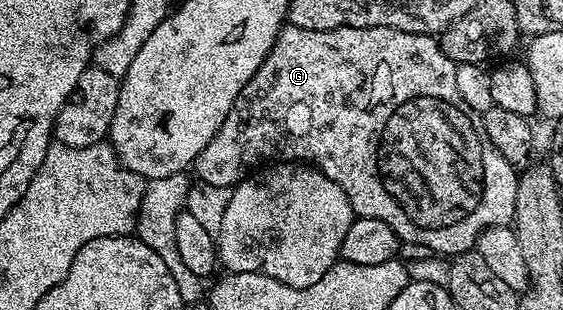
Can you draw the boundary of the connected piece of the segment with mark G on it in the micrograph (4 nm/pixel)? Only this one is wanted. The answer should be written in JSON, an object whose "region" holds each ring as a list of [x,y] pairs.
{"region":[[[284,26],[277,41],[269,49],[265,61],[261,61],[261,69],[257,69],[249,85],[245,85],[245,89],[237,93],[237,101],[233,101],[229,117],[221,121],[221,129],[217,129],[213,141],[209,141],[209,145],[205,145],[205,149],[201,149],[195,159],[194,178],[200,184],[234,188],[236,183],[264,165],[298,161],[319,168],[325,173],[325,177],[329,177],[329,181],[337,181],[337,185],[345,189],[345,197],[349,197],[349,205],[355,210],[356,216],[385,221],[385,225],[389,225],[389,229],[397,233],[400,244],[412,243],[415,247],[424,247],[424,252],[442,257],[454,257],[470,251],[482,231],[490,227],[508,226],[514,220],[519,175],[516,164],[505,161],[505,157],[501,157],[501,153],[493,149],[493,141],[489,141],[489,133],[485,133],[482,114],[470,107],[465,102],[465,97],[461,97],[461,92],[457,89],[456,66],[452,59],[445,57],[445,53],[439,48],[439,39],[433,35],[405,33],[392,27],[342,27],[318,31]]]}

